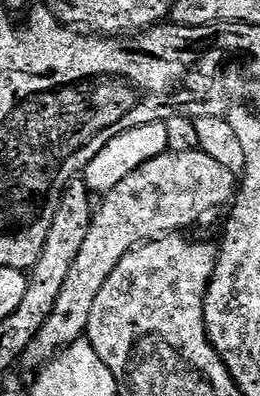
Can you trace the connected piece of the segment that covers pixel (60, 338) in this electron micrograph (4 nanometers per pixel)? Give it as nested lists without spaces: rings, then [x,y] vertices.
[[[199,149],[192,152],[165,151],[164,154],[154,157],[143,163],[138,169],[134,169],[114,189],[103,192],[101,201],[95,208],[90,233],[86,233],[86,241],[82,249],[78,249],[78,257],[74,257],[74,265],[70,265],[70,273],[66,273],[65,284],[58,295],[57,304],[48,320],[41,327],[41,331],[34,337],[32,344],[25,349],[22,356],[22,363],[33,369],[39,369],[45,363],[56,358],[62,351],[68,350],[74,343],[81,342],[85,338],[90,321],[90,309],[94,305],[94,297],[98,297],[98,289],[102,289],[114,267],[118,265],[124,254],[130,253],[140,244],[148,243],[160,236],[169,233],[183,232],[183,227],[196,223],[200,215],[212,211],[215,207],[231,204],[234,199],[234,192],[238,187],[237,176],[226,165],[218,165],[214,157],[210,157],[205,151]]]

